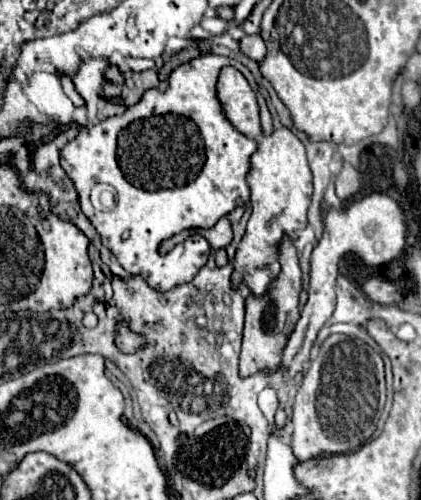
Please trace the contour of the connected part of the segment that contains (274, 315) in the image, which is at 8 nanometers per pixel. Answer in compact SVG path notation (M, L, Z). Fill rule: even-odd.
M279 274L267 288L263 296L249 294L245 298L245 328L243 328L243 346L241 346L241 376L251 376L251 372L259 372L265 368L279 370L279 348L287 342L287 336L295 328L295 320L299 320L299 292L301 292L301 274Z

